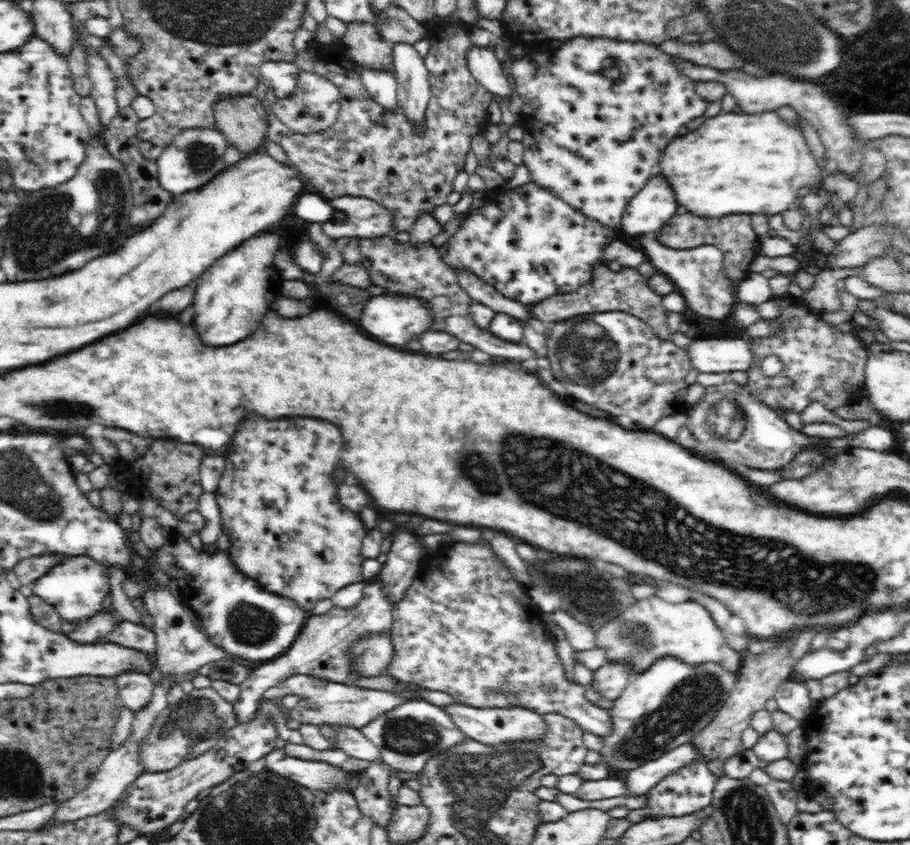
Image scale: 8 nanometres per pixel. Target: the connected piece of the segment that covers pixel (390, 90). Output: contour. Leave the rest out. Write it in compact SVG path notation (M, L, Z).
M361 67L361 79L376 103L384 105L386 109L395 109L398 106L398 83L394 73Z

